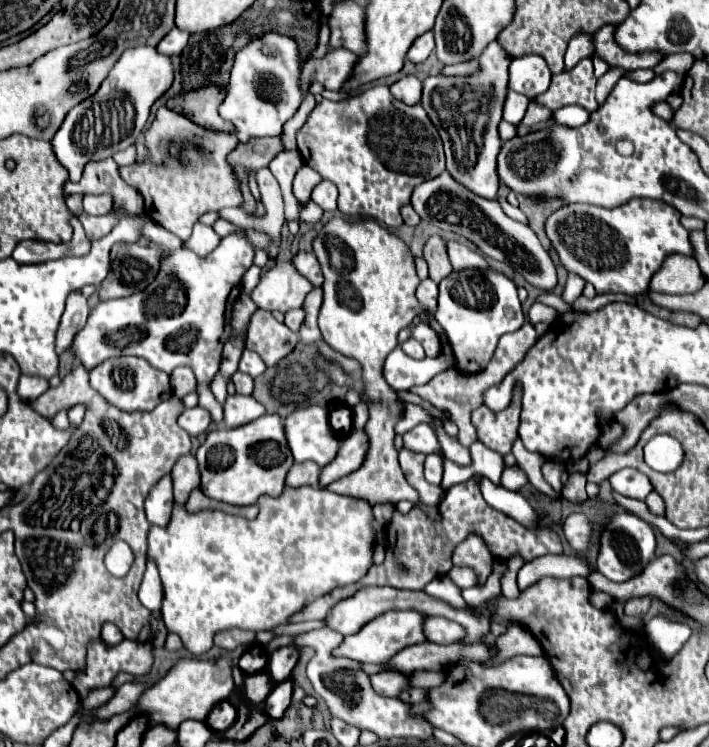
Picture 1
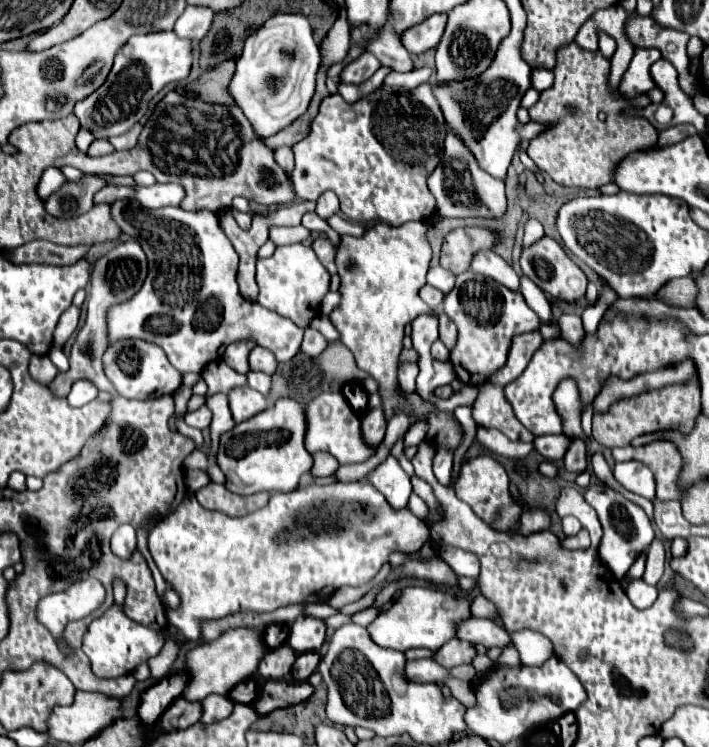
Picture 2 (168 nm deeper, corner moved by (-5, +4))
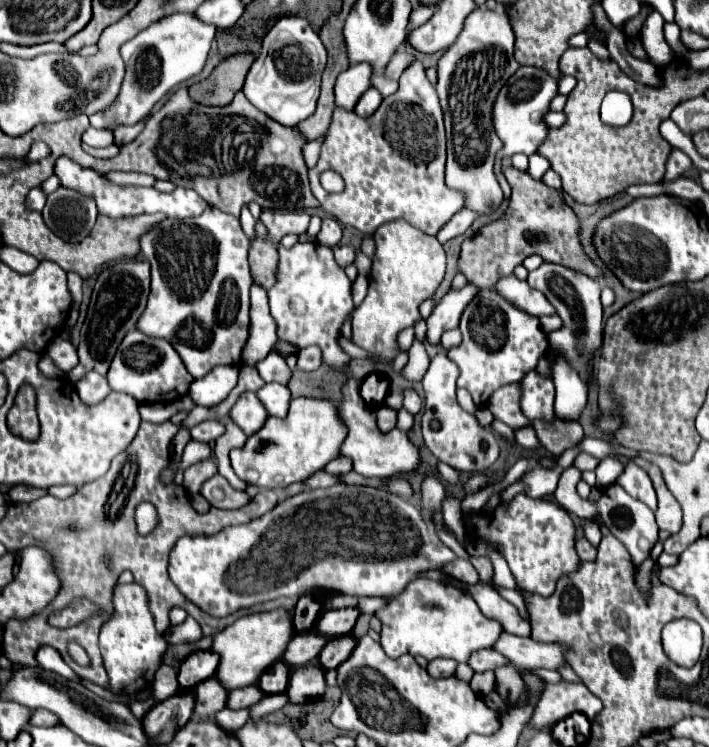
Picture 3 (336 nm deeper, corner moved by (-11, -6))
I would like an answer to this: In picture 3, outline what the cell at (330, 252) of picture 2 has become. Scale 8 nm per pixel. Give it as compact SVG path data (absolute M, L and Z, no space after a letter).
M335 246L333 252L335 252L335 262L341 268L353 264L353 260L355 260L355 248L351 248L351 246Z

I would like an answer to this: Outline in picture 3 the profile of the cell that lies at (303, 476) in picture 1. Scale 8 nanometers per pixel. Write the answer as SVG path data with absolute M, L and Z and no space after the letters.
M339 456L339 458L331 460L323 470L329 472L329 474L347 474L347 472L351 472L351 468L353 468L353 466L351 466L351 460Z

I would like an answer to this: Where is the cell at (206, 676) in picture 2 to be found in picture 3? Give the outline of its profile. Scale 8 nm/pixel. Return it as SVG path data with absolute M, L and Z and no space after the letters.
M285 610L249 614L249 616L235 620L231 626L221 630L213 638L211 652L219 654L219 666L217 666L215 678L227 690L255 684L261 678L261 674L283 656L291 638L293 638L291 612L285 612Z

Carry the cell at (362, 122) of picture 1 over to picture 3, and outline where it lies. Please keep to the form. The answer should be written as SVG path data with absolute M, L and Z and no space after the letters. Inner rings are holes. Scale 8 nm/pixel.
M413 60L399 78L399 90L393 96L383 98L381 106L369 118L357 116L353 110L335 108L331 124L325 132L321 144L319 162L309 170L309 184L313 196L319 200L321 208L329 212L343 226L353 226L359 232L373 236L375 230L393 220L405 220L407 224L419 228L425 234L437 234L443 224L447 224L453 214L463 208L463 194L449 190L443 180L445 174L445 128L443 110L435 86L427 80L427 74L419 60ZM323 170L335 170L345 180L345 190L341 194L329 194L319 184L319 174Z

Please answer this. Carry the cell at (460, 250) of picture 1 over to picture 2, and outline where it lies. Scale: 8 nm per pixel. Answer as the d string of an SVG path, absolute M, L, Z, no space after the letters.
M481 250L479 254L475 254L473 262L471 262L471 270L475 274L487 276L495 282L501 282L503 286L507 286L509 290L519 290L519 276L515 274L515 270L501 258L497 256L493 250Z

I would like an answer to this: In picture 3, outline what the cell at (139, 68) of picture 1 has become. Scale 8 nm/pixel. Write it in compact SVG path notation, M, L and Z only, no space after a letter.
M175 14L151 24L139 36L123 44L121 58L125 62L125 78L121 90L111 106L89 116L93 128L111 130L113 126L131 126L149 116L151 108L175 86L201 74L211 40L215 36L215 26L203 24L195 14Z

